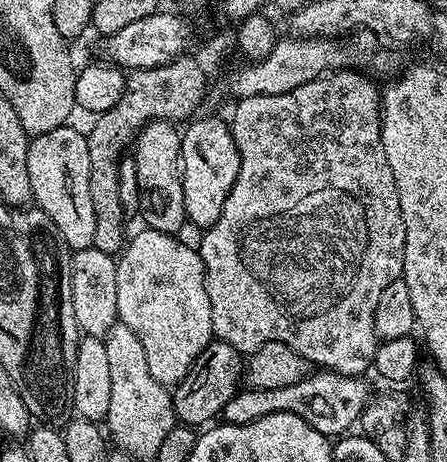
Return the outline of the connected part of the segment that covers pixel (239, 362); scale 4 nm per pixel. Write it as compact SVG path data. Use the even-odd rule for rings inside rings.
M210 341L195 357L191 369L179 381L177 386L172 388L173 413L182 424L198 425L197 423L208 424L216 420L221 410L236 395L243 383L243 355L231 345L220 341ZM208 419L213 419L209 420Z

